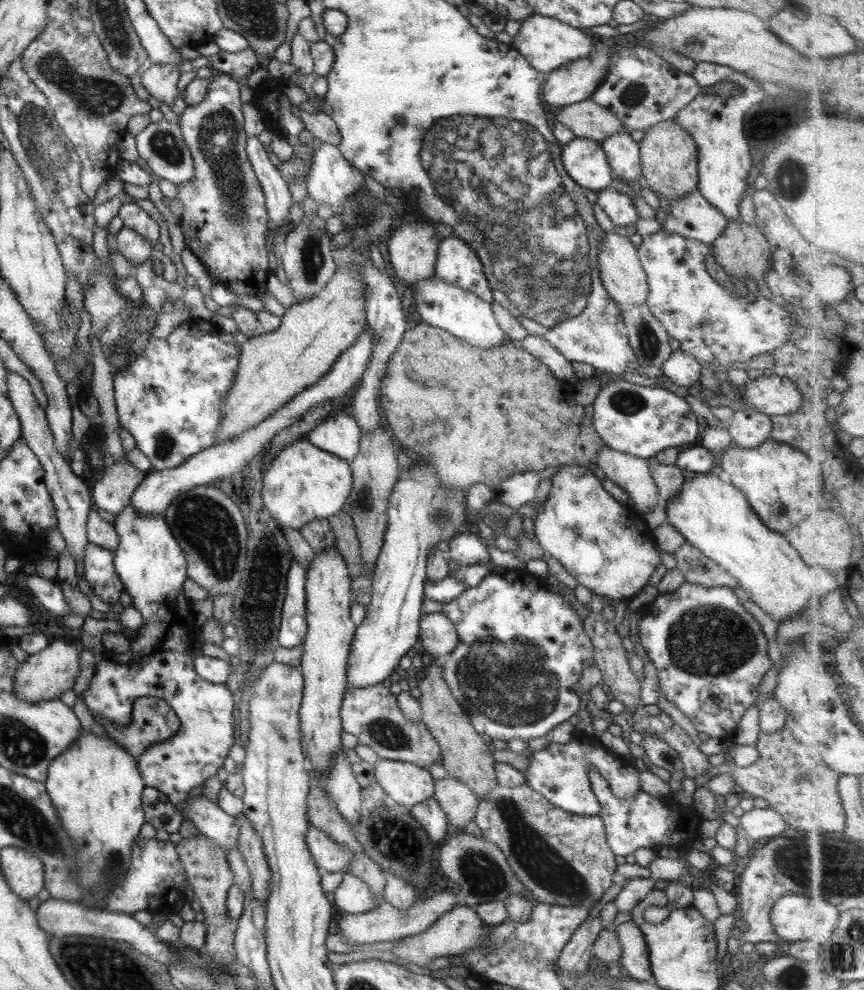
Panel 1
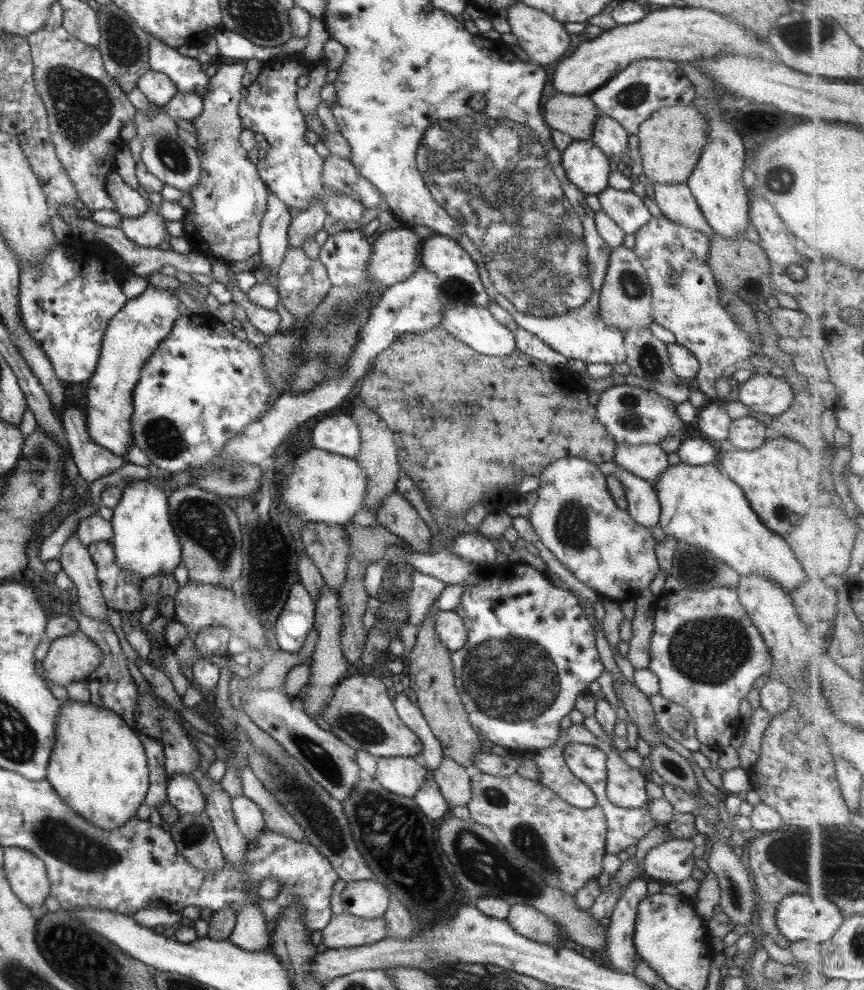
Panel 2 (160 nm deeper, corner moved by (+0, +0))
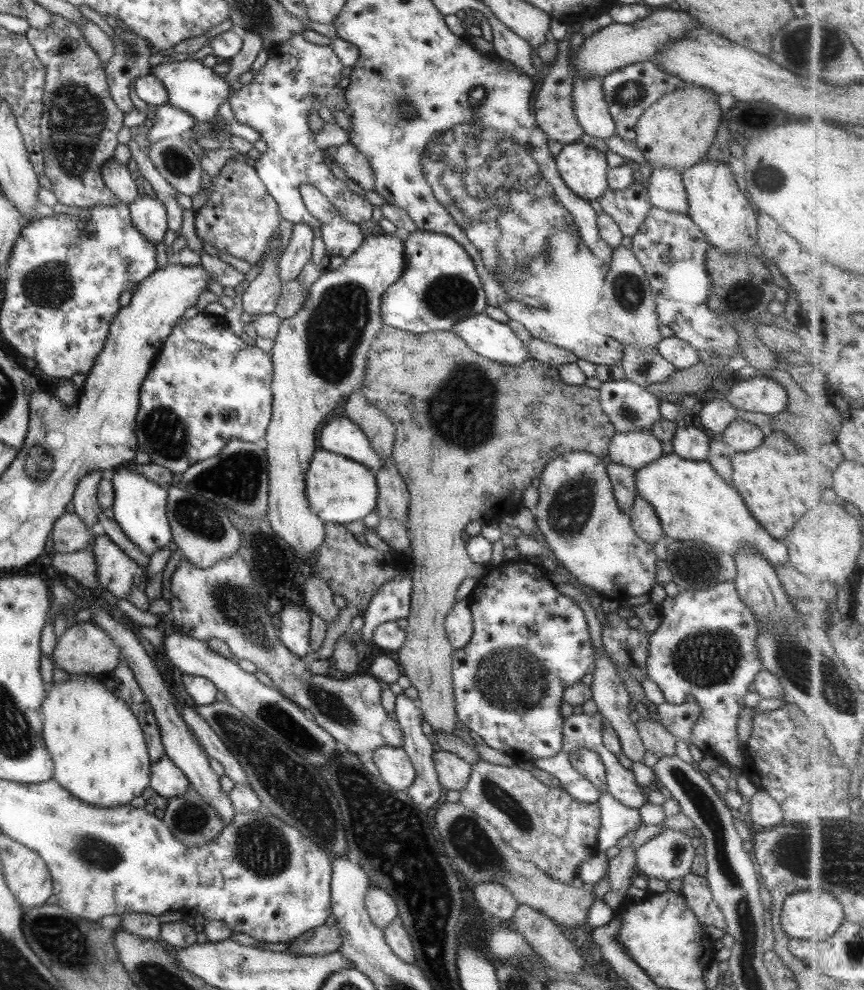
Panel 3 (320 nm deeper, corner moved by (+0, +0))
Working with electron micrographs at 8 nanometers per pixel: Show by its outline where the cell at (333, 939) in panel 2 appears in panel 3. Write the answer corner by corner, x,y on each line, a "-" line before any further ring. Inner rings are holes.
321,925
292,939
287,943
288,949
285,952
299,956
321,956
335,951
340,942
335,925
332,927

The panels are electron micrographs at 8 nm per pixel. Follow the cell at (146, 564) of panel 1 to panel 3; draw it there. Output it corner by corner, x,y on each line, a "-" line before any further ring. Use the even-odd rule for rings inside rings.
121,467
114,471
110,481
113,489
111,506
113,520
128,536
130,542
148,557
156,550
167,546
171,535
165,514
166,487
155,484
152,480
127,467

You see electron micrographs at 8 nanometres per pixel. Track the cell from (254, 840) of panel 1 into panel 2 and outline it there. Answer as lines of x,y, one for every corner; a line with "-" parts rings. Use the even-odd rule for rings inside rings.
242,794
230,798
230,802
235,826
241,832
246,844
251,844
257,838
257,834
261,830
265,830
261,810
257,804
254,804

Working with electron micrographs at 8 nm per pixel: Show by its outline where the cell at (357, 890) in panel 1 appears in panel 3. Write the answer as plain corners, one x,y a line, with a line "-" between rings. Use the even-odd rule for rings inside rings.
370,886
363,897
363,904
370,921
378,929
383,930
398,918
396,903
384,890

